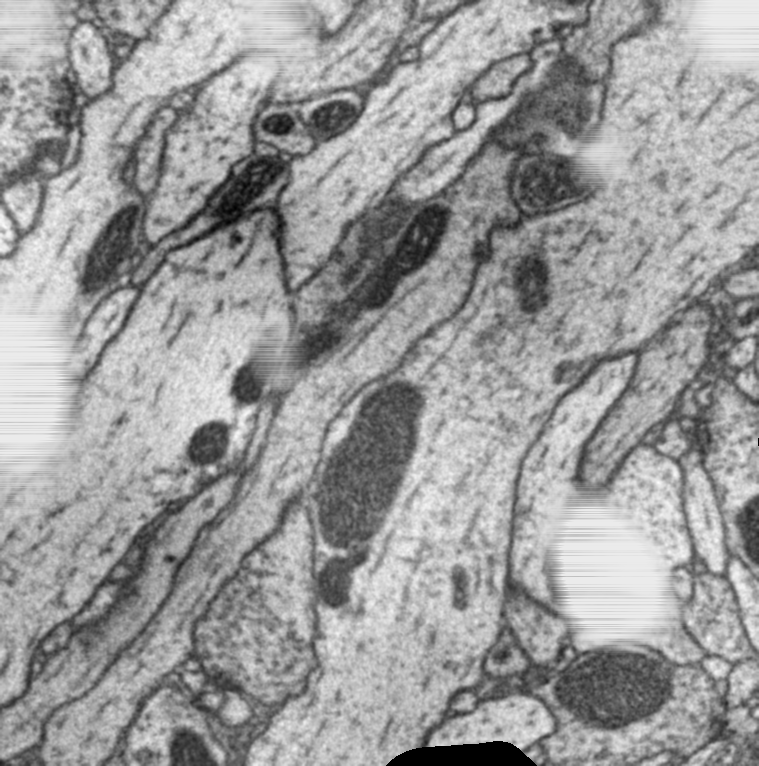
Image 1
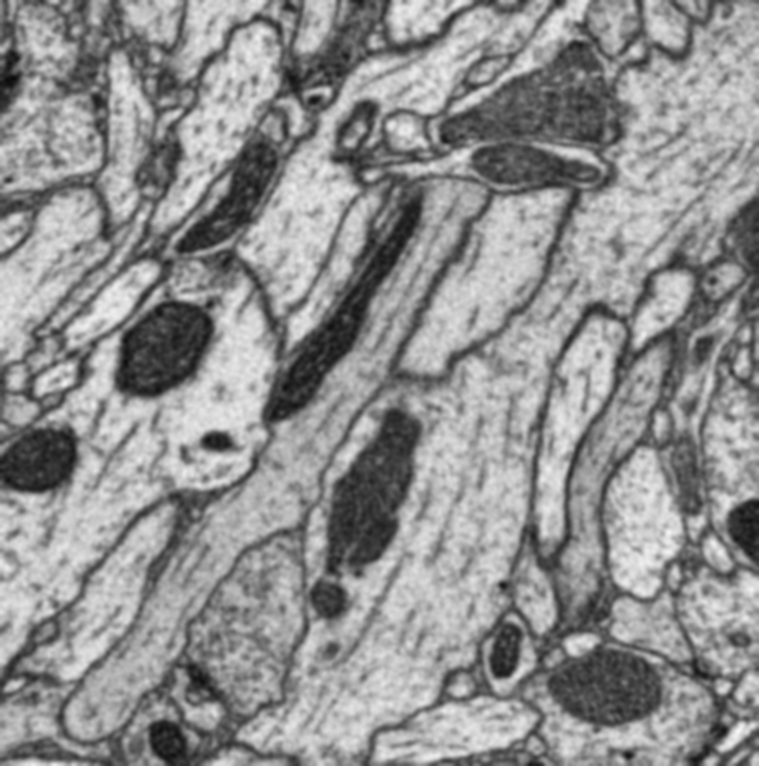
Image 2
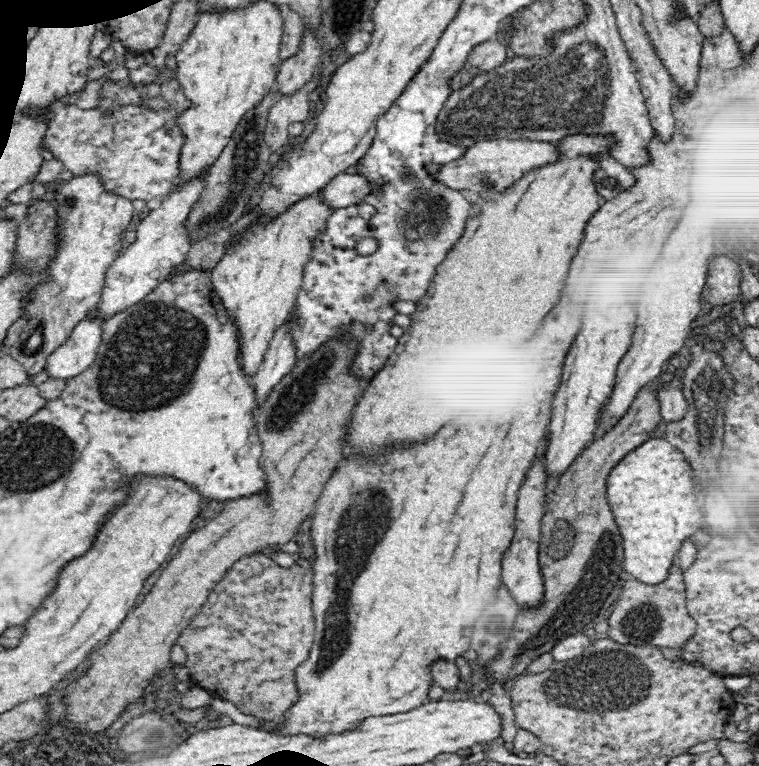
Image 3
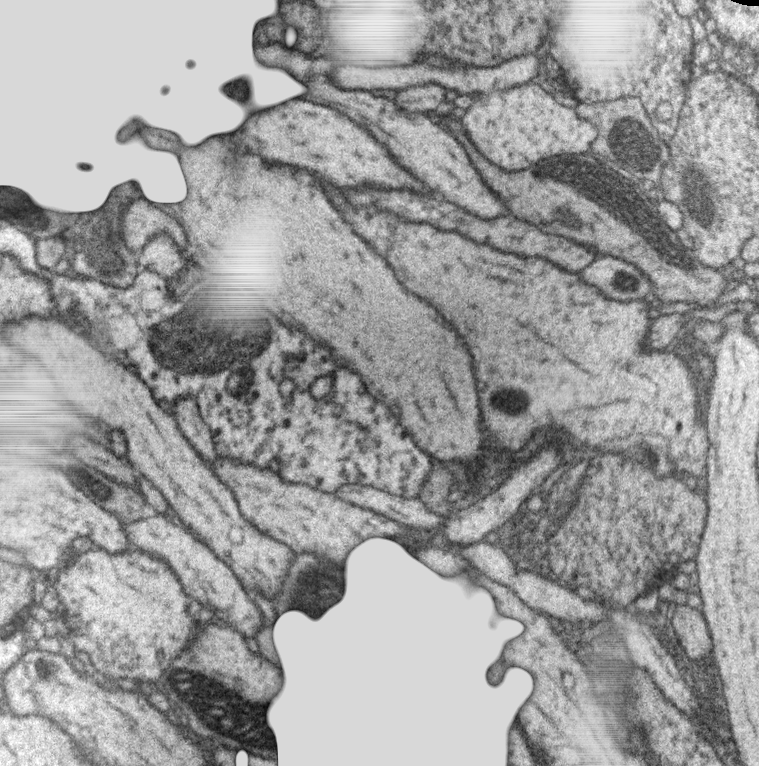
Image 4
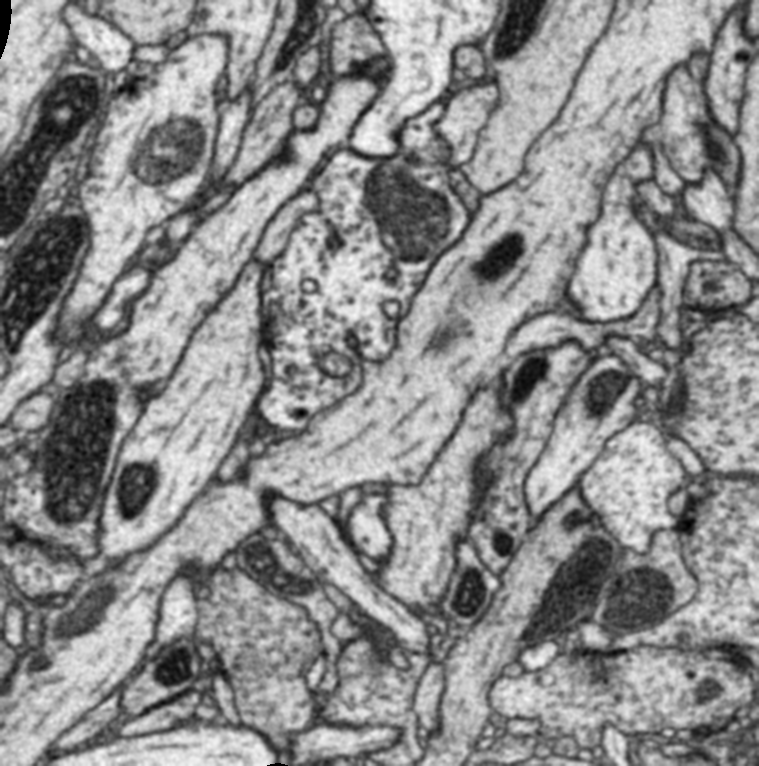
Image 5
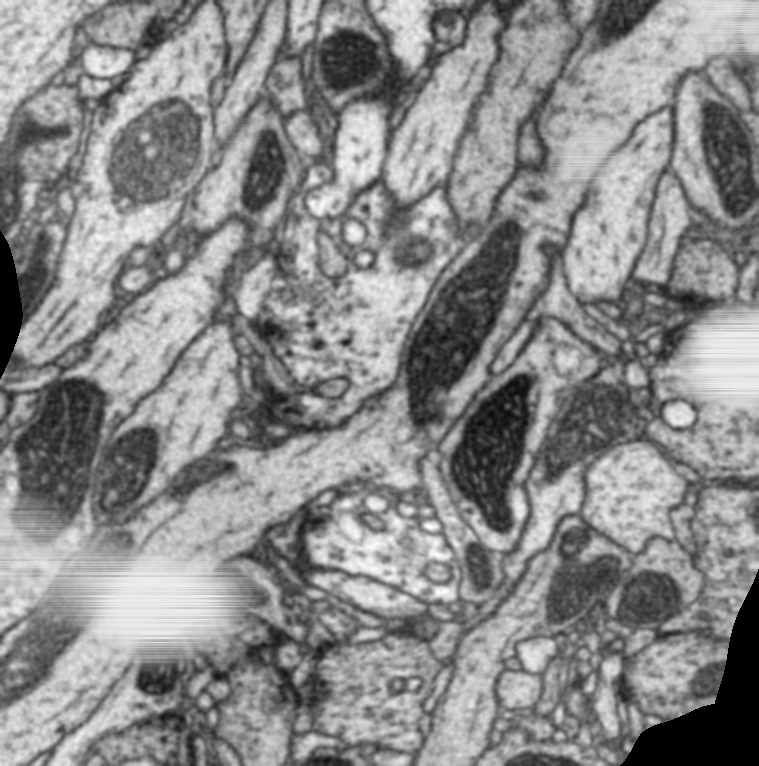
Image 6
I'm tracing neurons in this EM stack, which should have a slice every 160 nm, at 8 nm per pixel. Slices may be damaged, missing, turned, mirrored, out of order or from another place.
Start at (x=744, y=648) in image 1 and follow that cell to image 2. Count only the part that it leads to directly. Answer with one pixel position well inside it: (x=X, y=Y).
(x=709, y=609)

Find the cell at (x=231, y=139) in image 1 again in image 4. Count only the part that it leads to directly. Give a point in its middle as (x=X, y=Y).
(x=23, y=505)

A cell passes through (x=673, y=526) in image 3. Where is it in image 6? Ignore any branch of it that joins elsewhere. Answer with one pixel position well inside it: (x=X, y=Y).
(x=631, y=489)

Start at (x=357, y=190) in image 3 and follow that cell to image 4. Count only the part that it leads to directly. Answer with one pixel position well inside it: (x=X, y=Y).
(x=198, y=433)

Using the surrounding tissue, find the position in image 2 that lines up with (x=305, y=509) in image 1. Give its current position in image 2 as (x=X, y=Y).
(x=322, y=502)

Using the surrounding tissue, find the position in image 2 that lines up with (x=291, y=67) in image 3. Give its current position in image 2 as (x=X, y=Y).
(x=295, y=60)

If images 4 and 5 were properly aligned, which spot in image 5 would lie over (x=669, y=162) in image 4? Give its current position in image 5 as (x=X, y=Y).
(x=624, y=645)

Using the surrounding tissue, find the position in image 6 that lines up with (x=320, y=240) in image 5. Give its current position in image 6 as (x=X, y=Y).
(x=319, y=262)

